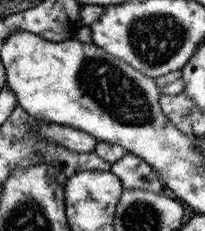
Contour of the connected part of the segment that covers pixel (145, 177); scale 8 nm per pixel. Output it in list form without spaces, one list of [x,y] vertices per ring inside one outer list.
[[[127,151],[113,161],[108,170],[121,179],[123,189],[140,189],[156,194],[163,191],[159,175],[142,158]]]

